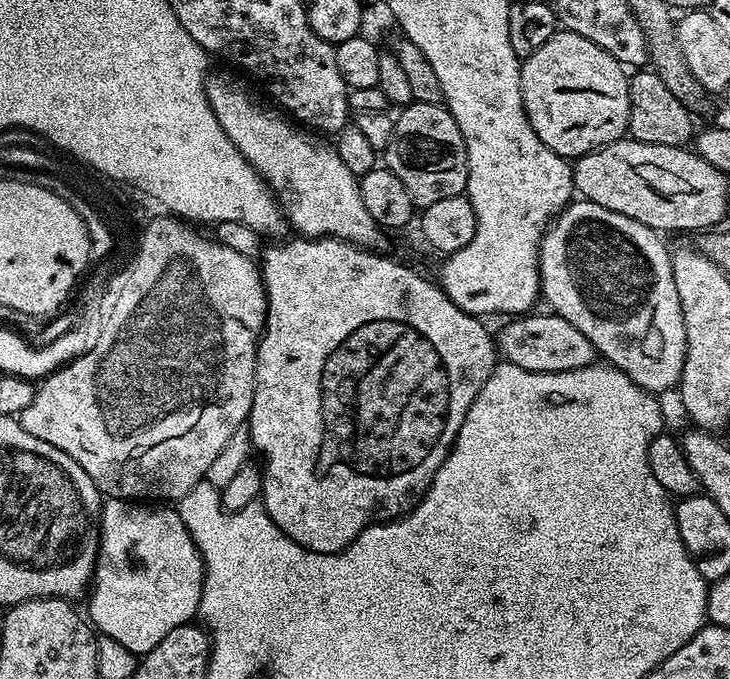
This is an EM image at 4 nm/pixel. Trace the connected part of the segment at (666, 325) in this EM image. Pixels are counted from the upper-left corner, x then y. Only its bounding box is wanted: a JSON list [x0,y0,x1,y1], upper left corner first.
[540,198,688,394]

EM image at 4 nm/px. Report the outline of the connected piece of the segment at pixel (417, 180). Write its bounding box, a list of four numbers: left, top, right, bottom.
[382,102,468,210]

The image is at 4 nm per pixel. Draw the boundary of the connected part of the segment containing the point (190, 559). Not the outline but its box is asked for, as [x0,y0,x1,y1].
[87,499,204,658]

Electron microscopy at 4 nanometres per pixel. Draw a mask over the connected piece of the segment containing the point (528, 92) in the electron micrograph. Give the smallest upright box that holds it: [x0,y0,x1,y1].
[520,30,630,158]

